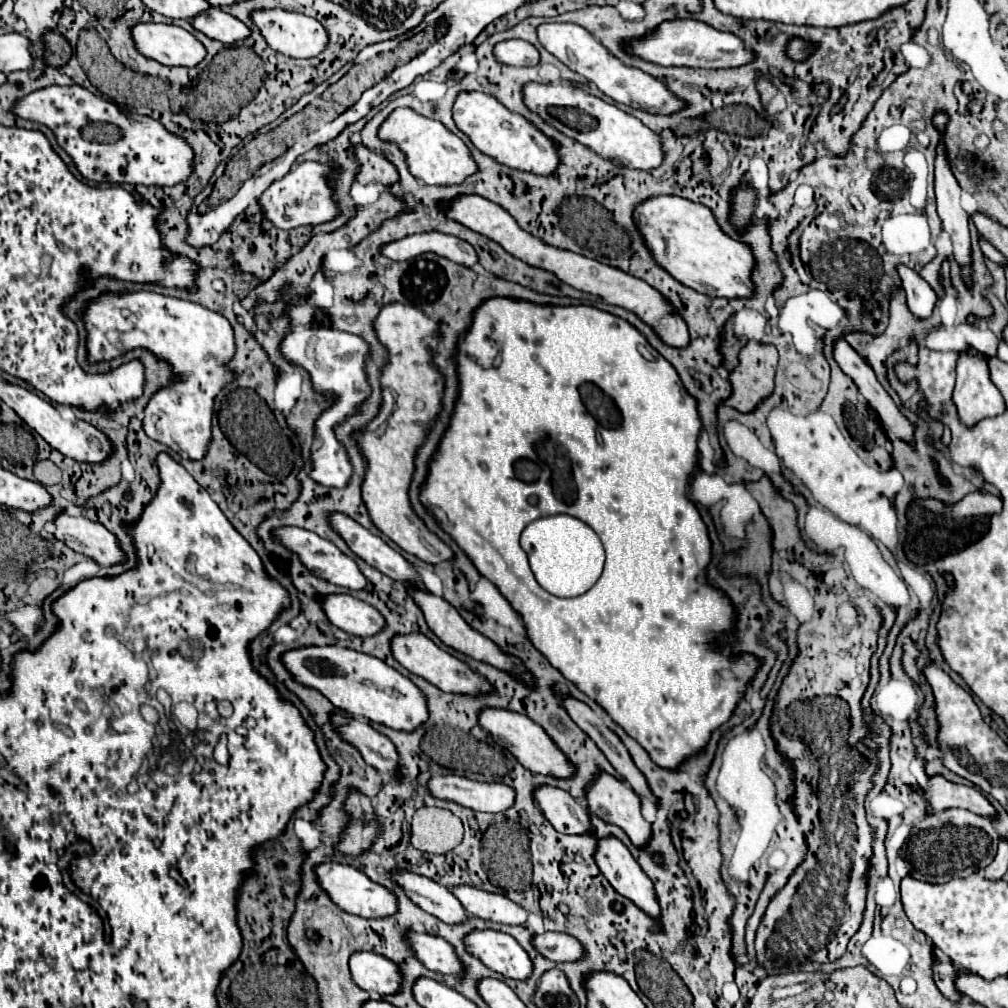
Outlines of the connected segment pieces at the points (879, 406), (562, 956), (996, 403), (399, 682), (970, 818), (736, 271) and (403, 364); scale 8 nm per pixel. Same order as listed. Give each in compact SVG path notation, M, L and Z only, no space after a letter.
M837 338L833 346L833 360L837 366L855 382L857 390L865 396L865 400L879 412L879 416L889 426L889 438L899 440L911 440L913 428L897 408L897 404L889 398L889 394L883 390L883 386L877 382L871 366L843 340Z
M543 932L543 934L533 934L531 938L533 948L543 954L547 960L553 962L573 962L581 958L581 944L577 938L561 932Z
M967 350L957 362L957 384L953 392L959 418L973 426L973 422L997 416L1005 410L1005 402L999 390L989 380L987 358L975 350Z
M303 646L283 652L281 662L299 684L321 692L335 708L341 708L355 718L407 732L427 718L425 696L417 686L375 656L343 646Z
M949 808L937 814L925 816L913 826L907 840L907 860L911 864L911 878L929 884L943 884L953 878L967 878L977 870L983 870L997 852L999 834L989 818L977 816L969 810Z
M651 196L635 206L633 222L635 222L637 230L641 232L643 242L647 246L647 250L651 252L653 260L681 284L685 284L701 294L707 294L711 298L713 296L747 298L753 294L753 284L749 280L749 274L753 268L753 256L751 256L749 246L723 234L713 218L713 212L707 206L695 204L695 202L691 202L687 198L679 198L679 196Z
M389 302L381 306L373 326L387 352L387 362L381 368L381 408L363 430L353 432L353 440L365 458L361 496L371 522L401 550L429 564L439 564L449 560L453 552L445 542L427 530L407 498L407 486L413 474L413 454L423 442L425 430L439 410L443 392L441 374L431 366L431 350L421 342L423 336L435 334L437 324L413 306Z

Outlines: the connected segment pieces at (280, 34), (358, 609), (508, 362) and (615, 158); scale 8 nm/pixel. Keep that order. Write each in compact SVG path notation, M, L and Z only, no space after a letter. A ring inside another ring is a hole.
M261 8L261 10L253 10L251 12L251 22L259 28L259 32L263 34L265 42L291 58L313 58L319 52L325 50L325 42L327 42L327 32L325 28L311 16L299 14L299 12L289 12L283 8Z
M325 594L317 600L329 622L347 634L373 636L385 626L385 620L373 606L349 594Z
M493 296L483 300L471 314L469 328L459 336L455 356L453 356L459 380L459 398L455 402L449 428L441 436L441 442L433 456L429 458L429 470L425 482L419 488L419 500L427 508L429 514L437 520L437 524L459 544L459 548L469 556L481 576L497 586L497 590L507 598L507 602L515 608L515 612L523 618L527 638L531 644L549 660L553 668L557 668L569 682L573 682L581 692L589 698L597 700L597 704L631 736L635 738L659 766L677 766L683 758L699 752L711 732L729 720L731 712L735 710L737 702L745 692L745 684L751 680L757 662L751 656L743 656L737 660L729 660L721 650L711 650L709 640L721 636L725 630L731 628L735 612L731 602L725 598L721 590L715 590L711 584L699 584L697 576L705 572L711 560L711 542L707 536L707 528L695 508L695 504L687 498L689 478L697 468L697 436L701 430L701 420L697 418L697 402L689 398L681 382L677 382L677 372L669 362L645 340L641 332L637 332L629 322L603 312L593 306L553 306L553 304L535 304L529 300L507 298L507 296ZM581 382L597 384L617 406L621 414L621 422L613 428L603 428L583 406L577 386ZM553 514L569 514L585 524L589 524L603 542L607 560L605 570L597 584L581 596L575 598L557 598L543 590L533 572L527 564L527 554L519 546L519 536L523 528L541 518Z
M527 82L523 86L523 102L525 106L541 116L549 126L559 130L561 134L581 142L601 158L627 168L657 168L663 160L661 140L647 126L643 126L637 118L625 114L617 106L603 102L597 96L591 96L583 88L567 86L567 84L539 84Z

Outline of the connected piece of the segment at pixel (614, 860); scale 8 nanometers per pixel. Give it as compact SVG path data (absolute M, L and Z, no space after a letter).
M599 838L593 852L593 860L599 866L601 874L619 894L635 902L649 916L659 914L659 904L651 880L645 876L645 872L639 868L639 864L619 838Z

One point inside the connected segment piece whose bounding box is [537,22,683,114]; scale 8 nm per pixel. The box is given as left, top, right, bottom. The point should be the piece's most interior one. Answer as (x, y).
(574, 46)

